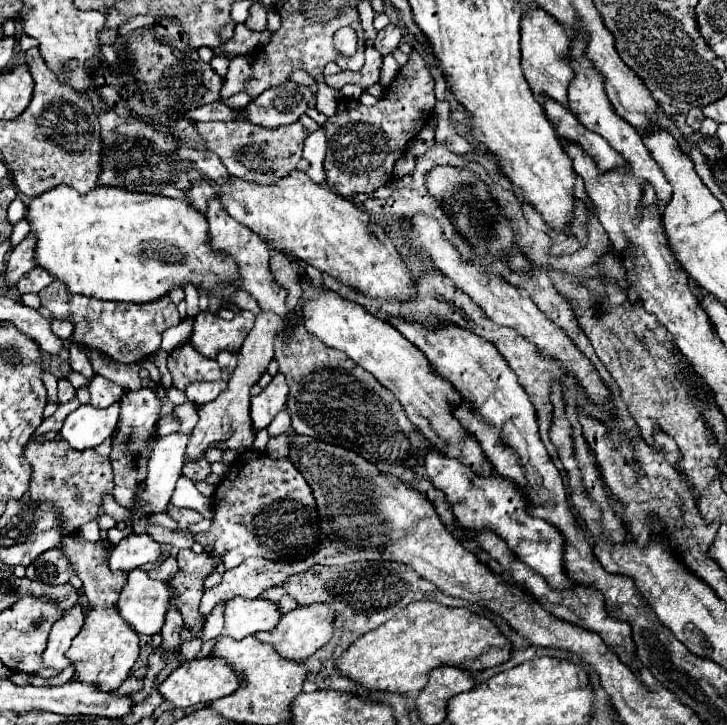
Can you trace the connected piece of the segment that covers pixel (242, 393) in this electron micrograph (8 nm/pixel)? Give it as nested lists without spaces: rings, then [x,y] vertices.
[[[261,312],[255,320],[253,330],[249,332],[249,336],[245,338],[239,356],[237,356],[237,366],[233,368],[229,382],[227,382],[227,390],[223,390],[213,402],[207,402],[205,406],[199,408],[199,422],[193,430],[193,436],[187,444],[187,458],[197,458],[201,456],[209,446],[223,446],[223,450],[231,448],[231,450],[251,450],[253,440],[255,440],[255,432],[251,428],[251,416],[249,416],[249,400],[251,400],[251,386],[257,384],[257,380],[261,378],[261,374],[267,370],[269,362],[273,360],[273,340],[277,336],[277,332],[281,332],[285,328],[283,318],[279,318],[277,314],[271,312]]]

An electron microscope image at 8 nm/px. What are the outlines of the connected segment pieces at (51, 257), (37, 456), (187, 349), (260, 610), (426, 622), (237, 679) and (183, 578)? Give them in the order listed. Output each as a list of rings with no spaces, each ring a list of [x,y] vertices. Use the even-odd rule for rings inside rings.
[[[57,186],[29,204],[27,220],[31,222],[31,232],[37,236],[37,264],[55,278],[61,278],[73,294],[83,294],[97,300],[147,304],[167,296],[177,286],[185,288],[187,284],[193,284],[209,292],[215,292],[217,288],[217,296],[223,298],[221,308],[227,308],[229,292],[221,290],[221,286],[233,286],[239,278],[239,268],[235,268],[231,256],[223,256],[223,252],[215,252],[215,248],[211,248],[207,218],[197,208],[191,208],[187,200],[101,186],[89,194],[79,194],[75,188]]]
[[[49,440],[43,444],[29,442],[25,448],[25,458],[33,466],[33,476],[31,476],[31,500],[49,500],[55,506],[63,510],[63,530],[65,532],[75,532],[83,524],[95,520],[99,516],[99,506],[103,502],[103,496],[113,490],[113,468],[111,460],[107,456],[97,454],[95,450],[75,450],[71,448],[65,440]],[[75,494],[81,494],[81,502],[75,500]]]
[[[189,342],[169,354],[167,366],[173,376],[173,386],[177,390],[185,390],[193,382],[215,382],[221,378],[221,368],[217,360],[207,360],[203,354],[195,352]]]
[[[233,598],[225,606],[223,634],[231,638],[245,638],[261,630],[273,630],[281,620],[281,606],[265,598]]]
[[[439,602],[409,604],[399,616],[361,636],[343,652],[337,662],[341,674],[363,684],[367,690],[413,694],[419,692],[429,672],[437,666],[459,666],[469,672],[499,666],[511,656],[511,642],[483,614],[473,614],[467,608],[451,608]]]
[[[205,658],[205,660],[191,660],[181,664],[173,674],[169,674],[169,678],[159,686],[161,696],[171,702],[173,706],[179,708],[187,708],[187,706],[197,706],[197,704],[207,704],[213,702],[217,698],[229,696],[231,692],[235,692],[241,684],[241,674],[235,672],[227,660],[219,660],[219,658]]]
[[[191,548],[181,550],[177,562],[179,572],[169,580],[169,588],[175,592],[173,602],[183,616],[185,628],[197,638],[205,624],[205,620],[199,620],[199,600],[205,592],[203,580],[215,572],[215,562],[207,552],[195,554]]]

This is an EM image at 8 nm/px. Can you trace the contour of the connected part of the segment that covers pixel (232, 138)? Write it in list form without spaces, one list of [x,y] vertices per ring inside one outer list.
[[[239,116],[231,122],[197,122],[195,128],[201,132],[205,146],[215,152],[227,170],[243,180],[257,184],[275,184],[277,178],[289,176],[289,172],[305,172],[309,162],[303,158],[303,140],[309,136],[309,130],[301,122],[279,128],[265,128],[251,124],[247,118]]]

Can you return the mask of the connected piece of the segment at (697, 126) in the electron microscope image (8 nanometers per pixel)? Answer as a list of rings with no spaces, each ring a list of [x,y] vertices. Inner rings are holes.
[[[691,108],[689,110],[689,114],[687,114],[687,124],[697,132],[697,134],[701,134],[701,122],[703,122],[703,112],[701,112],[701,108]]]

